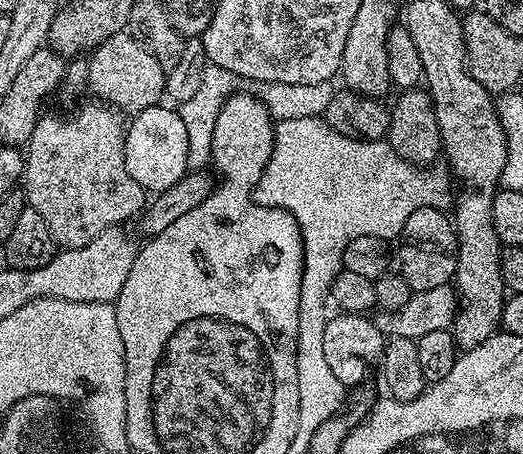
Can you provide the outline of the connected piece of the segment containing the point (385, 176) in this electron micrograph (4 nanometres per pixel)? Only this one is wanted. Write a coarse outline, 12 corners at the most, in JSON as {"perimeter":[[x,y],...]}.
{"perimeter":[[283,120],[253,188],[301,230],[299,426],[346,405],[325,302],[359,236],[448,211],[448,169]]}

